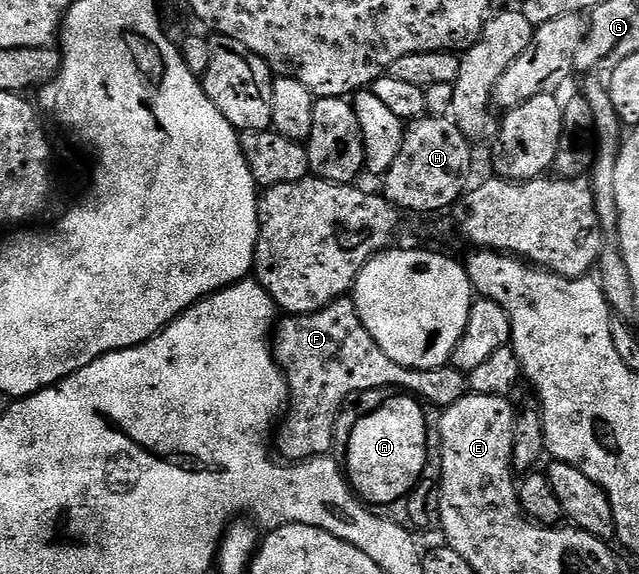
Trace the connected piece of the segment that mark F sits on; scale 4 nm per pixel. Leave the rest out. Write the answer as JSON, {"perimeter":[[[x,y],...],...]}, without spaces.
{"perimeter":[[[343,296],[328,304],[323,310],[311,314],[296,314],[286,316],[275,325],[272,331],[272,349],[278,367],[286,376],[286,383],[290,385],[290,401],[288,413],[285,415],[286,427],[282,430],[282,439],[277,439],[276,450],[283,454],[281,457],[287,463],[297,464],[309,462],[311,458],[320,458],[331,453],[334,446],[334,433],[338,430],[338,417],[342,414],[342,405],[353,394],[361,390],[382,390],[385,386],[399,386],[399,391],[409,392],[419,399],[431,402],[437,408],[445,408],[456,404],[468,393],[468,375],[449,364],[431,370],[409,370],[396,360],[391,360],[384,348],[372,340],[372,332],[364,328],[360,316],[356,312],[353,297]]]}

